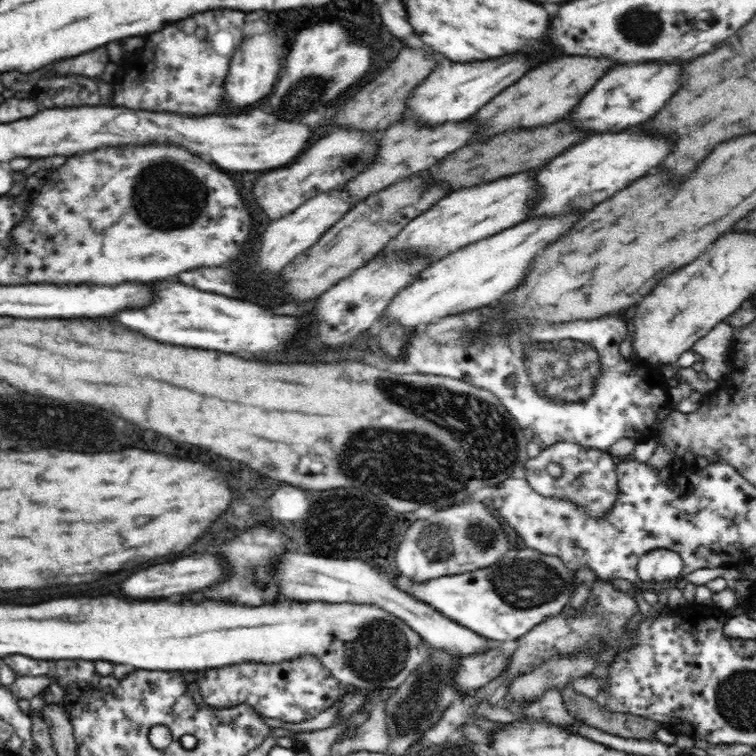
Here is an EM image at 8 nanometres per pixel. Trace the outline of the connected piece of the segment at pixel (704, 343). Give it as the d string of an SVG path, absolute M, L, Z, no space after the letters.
M724 320L692 345L691 350L703 356L702 370L709 379L720 382L726 377L728 365L724 356L733 344L733 336L733 328Z

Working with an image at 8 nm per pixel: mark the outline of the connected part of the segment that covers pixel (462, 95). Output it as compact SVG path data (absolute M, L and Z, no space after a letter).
M508 56L508 60L475 61L459 63L446 57L437 62L423 81L418 82L409 96L405 98L402 110L403 121L412 122L414 126L438 127L446 123L468 120L474 116L493 96L502 89L514 84L520 76L528 72L528 64L516 56Z

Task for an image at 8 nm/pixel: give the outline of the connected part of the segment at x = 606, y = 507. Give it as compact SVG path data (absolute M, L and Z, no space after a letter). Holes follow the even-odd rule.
M570 441L552 443L541 449L538 456L525 462L528 483L536 489L536 492L546 497L570 500L573 504L585 508L587 514L595 520L606 518L606 514L614 508L618 488L616 467L617 464L609 452L584 447ZM552 462L562 468L562 475L559 478L552 477L546 471L546 466Z

